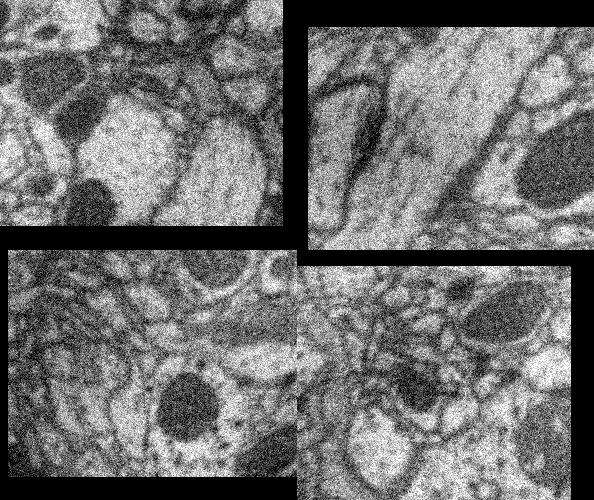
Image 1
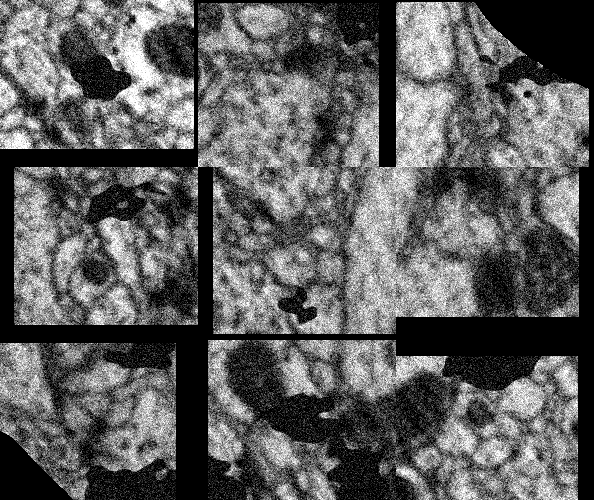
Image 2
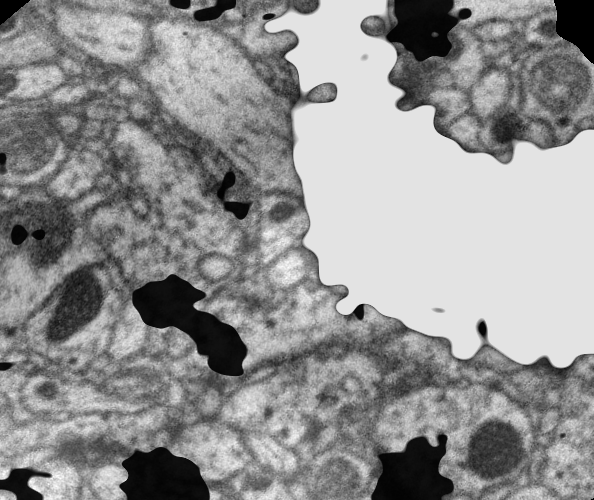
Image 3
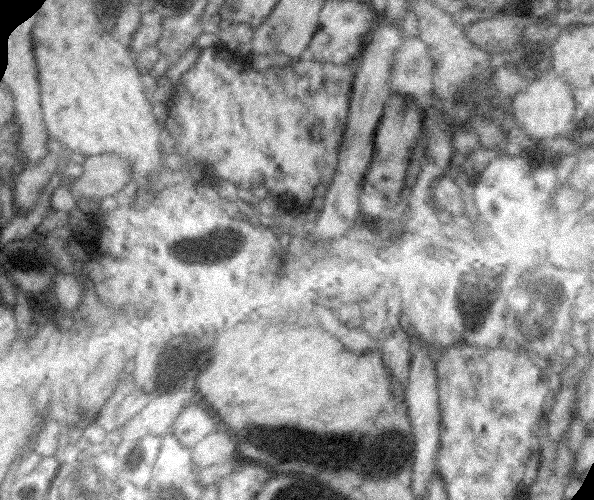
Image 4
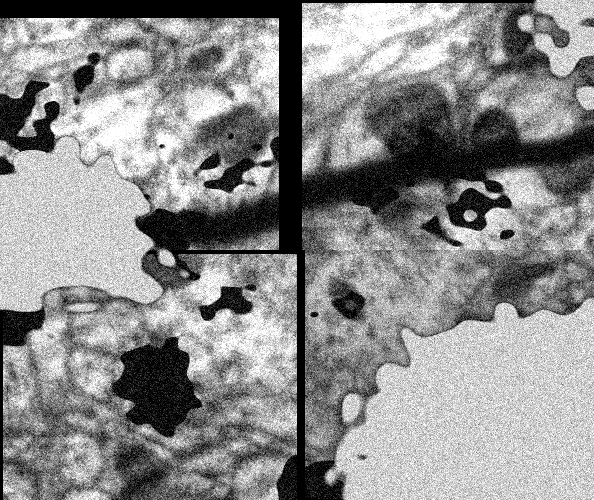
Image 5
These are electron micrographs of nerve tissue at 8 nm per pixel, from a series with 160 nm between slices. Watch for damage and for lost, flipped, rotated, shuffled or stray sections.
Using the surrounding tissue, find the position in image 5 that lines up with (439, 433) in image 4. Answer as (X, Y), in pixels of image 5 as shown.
(361, 86)

